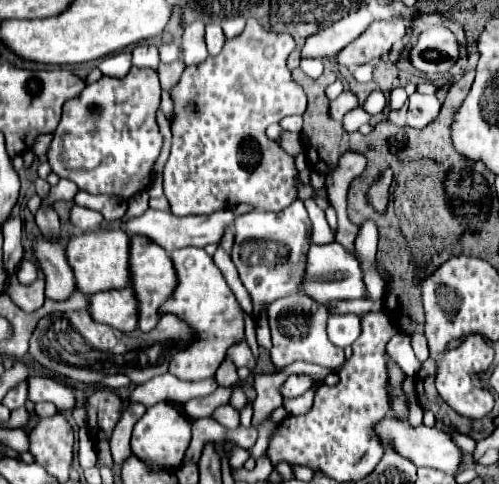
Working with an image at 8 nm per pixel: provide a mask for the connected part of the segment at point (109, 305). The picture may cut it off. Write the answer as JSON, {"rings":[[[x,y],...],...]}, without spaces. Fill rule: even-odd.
{"rings":[[[132,288],[98,292],[90,296],[88,310],[96,322],[108,324],[124,334],[138,328],[138,300]]]}

